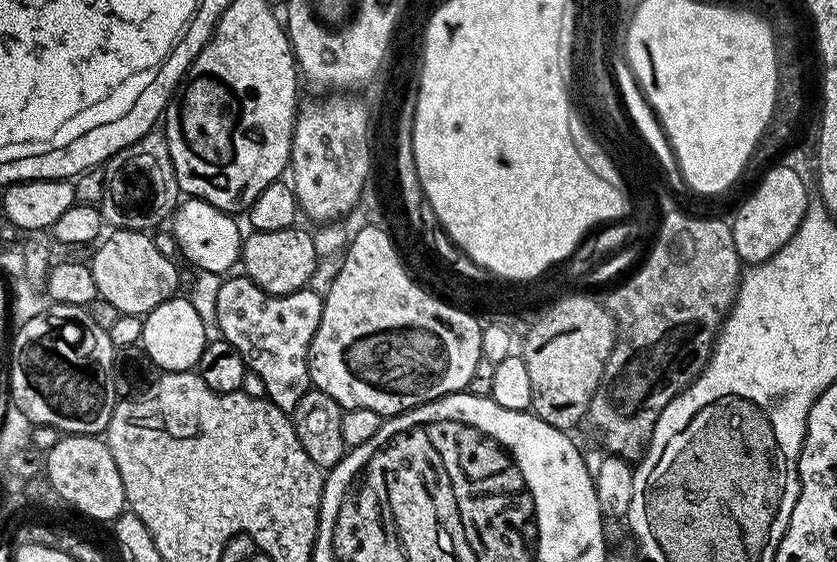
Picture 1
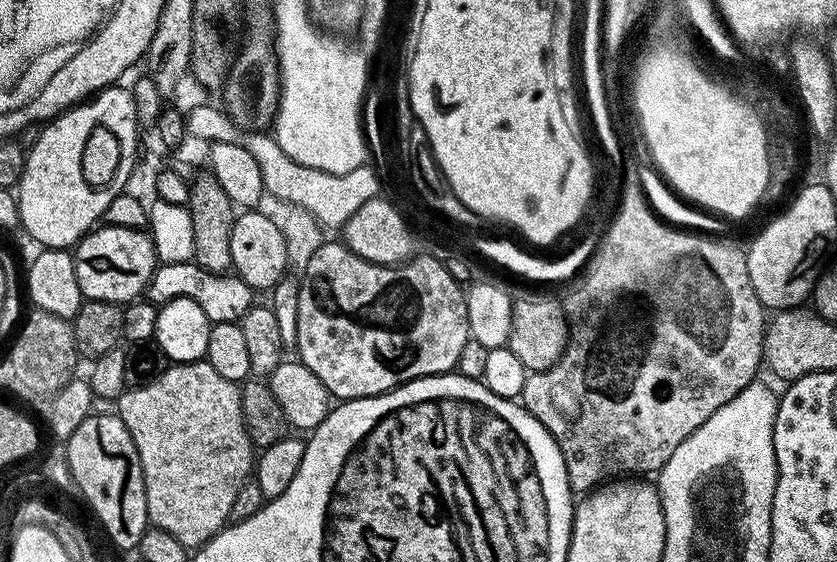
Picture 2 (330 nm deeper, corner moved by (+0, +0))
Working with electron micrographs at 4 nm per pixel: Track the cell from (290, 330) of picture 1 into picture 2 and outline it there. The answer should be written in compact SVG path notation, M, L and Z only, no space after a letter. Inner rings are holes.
M186 261L173 264L161 263L147 286L146 296L157 306L170 302L174 298L190 298L198 302L198 306L202 306L202 314L206 314L206 318L213 324L218 322L235 324L241 321L254 305L252 299L254 289L240 276L207 272L195 262Z

